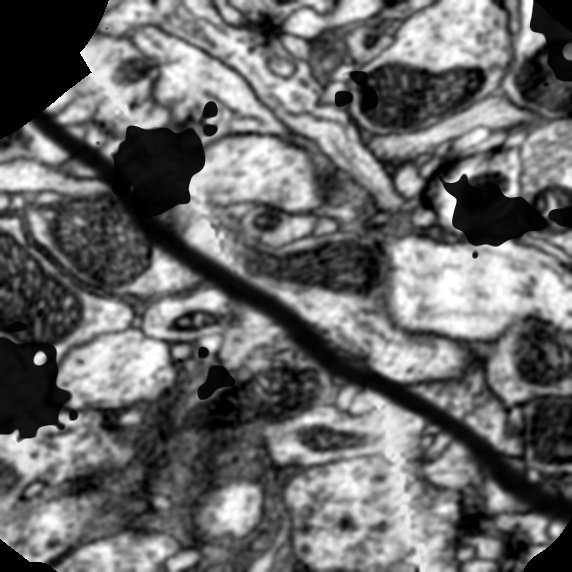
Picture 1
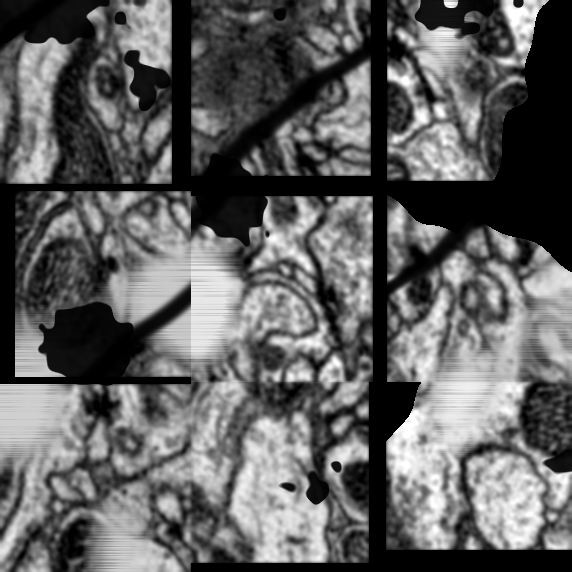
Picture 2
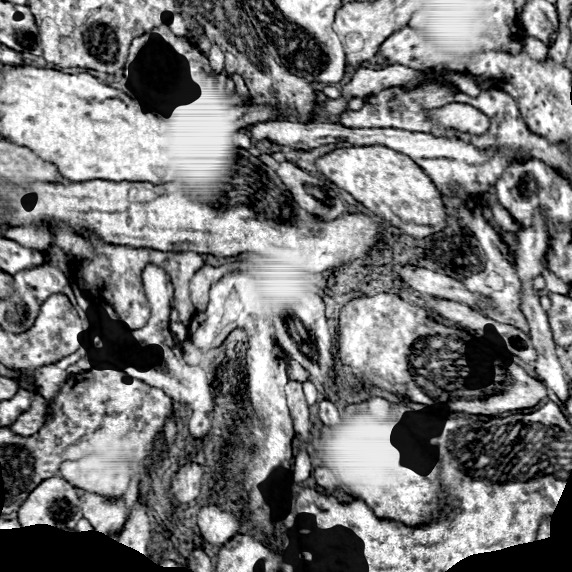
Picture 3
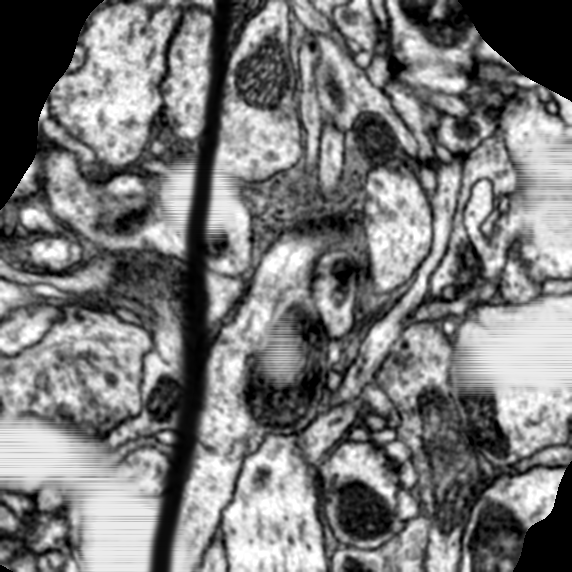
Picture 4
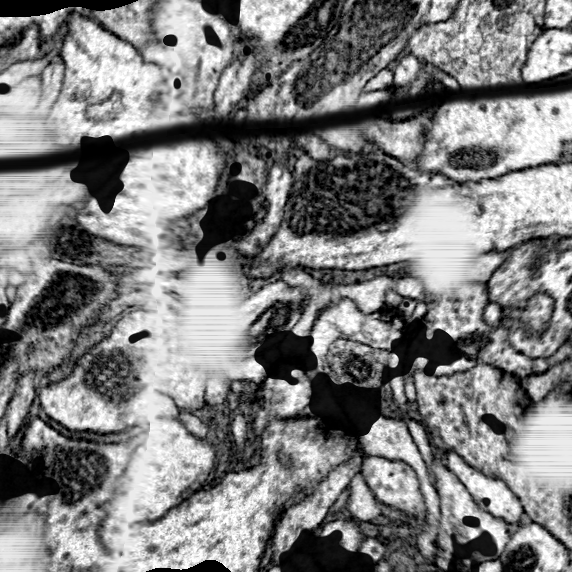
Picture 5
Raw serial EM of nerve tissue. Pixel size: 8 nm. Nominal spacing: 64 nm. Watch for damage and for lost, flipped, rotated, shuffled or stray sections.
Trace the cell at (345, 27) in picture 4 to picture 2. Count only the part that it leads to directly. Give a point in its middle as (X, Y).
(160, 235)

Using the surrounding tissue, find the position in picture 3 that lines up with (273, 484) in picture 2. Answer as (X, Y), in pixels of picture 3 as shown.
(125, 146)

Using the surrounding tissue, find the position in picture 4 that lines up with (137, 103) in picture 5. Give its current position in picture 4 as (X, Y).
(518, 260)

